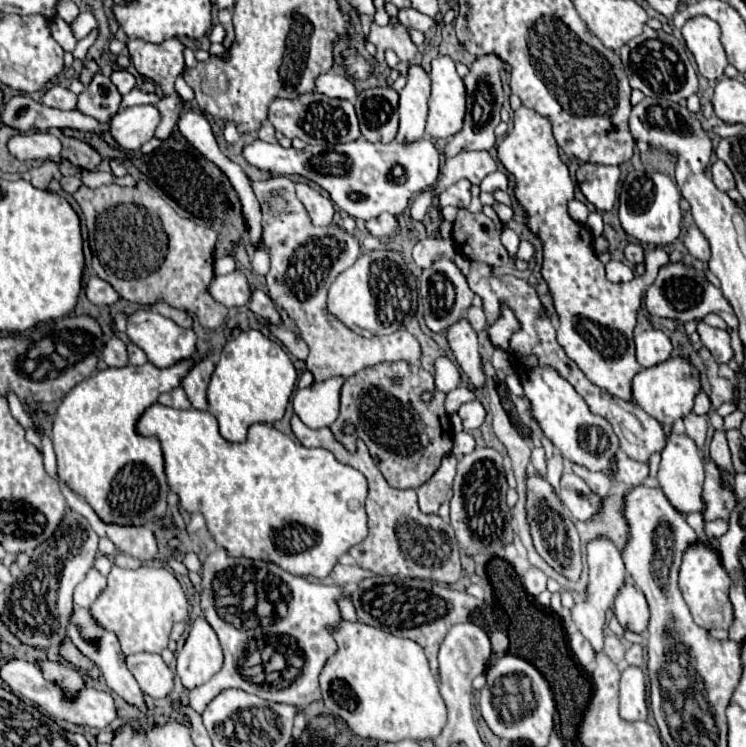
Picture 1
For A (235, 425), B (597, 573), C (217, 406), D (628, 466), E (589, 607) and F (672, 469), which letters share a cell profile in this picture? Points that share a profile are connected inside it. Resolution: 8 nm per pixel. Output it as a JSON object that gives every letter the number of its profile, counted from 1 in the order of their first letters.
{"A":1,"B":2,"C":1,"D":3,"E":2,"F":4}

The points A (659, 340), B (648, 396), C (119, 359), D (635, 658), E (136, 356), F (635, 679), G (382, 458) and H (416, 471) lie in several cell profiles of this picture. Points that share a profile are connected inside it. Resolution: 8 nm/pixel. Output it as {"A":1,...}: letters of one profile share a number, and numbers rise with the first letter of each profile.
{"A":1,"B":2,"C":3,"D":4,"E":5,"F":6,"G":7,"H":7}

